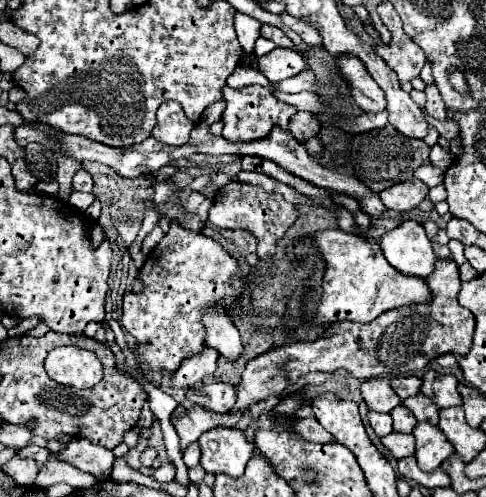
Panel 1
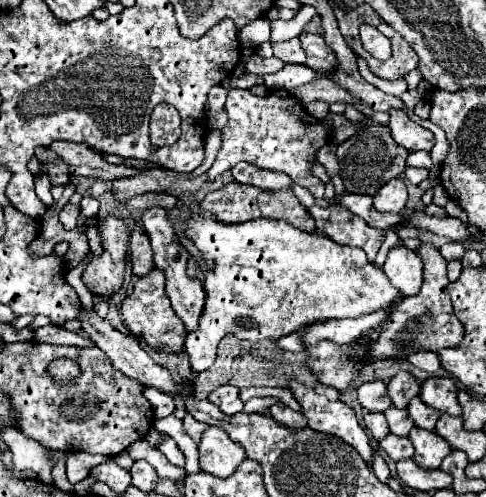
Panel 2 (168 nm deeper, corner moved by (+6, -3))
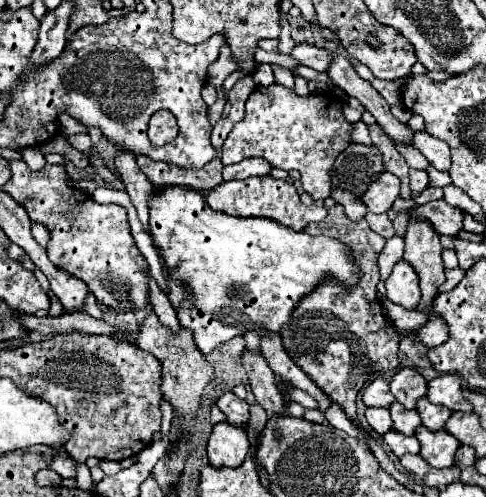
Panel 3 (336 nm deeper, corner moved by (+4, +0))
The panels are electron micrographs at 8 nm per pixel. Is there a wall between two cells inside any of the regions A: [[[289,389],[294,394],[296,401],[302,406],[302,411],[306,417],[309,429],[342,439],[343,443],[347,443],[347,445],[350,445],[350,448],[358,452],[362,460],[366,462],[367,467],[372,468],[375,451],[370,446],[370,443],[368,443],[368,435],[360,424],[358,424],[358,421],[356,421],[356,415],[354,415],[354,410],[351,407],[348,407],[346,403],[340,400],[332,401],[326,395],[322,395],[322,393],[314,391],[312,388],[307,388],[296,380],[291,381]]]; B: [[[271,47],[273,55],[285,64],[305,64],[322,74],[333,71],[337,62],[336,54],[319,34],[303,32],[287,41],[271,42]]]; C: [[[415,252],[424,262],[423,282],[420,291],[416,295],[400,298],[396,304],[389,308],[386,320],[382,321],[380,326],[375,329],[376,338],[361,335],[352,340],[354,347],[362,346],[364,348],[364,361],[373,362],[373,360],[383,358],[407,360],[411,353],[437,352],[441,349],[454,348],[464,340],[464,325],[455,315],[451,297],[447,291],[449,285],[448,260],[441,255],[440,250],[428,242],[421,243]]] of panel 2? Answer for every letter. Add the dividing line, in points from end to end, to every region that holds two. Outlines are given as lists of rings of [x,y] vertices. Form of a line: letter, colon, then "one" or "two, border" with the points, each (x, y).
A: one
B: two, border (297, 35), (301, 49), (305, 54), (305, 64)
C: one

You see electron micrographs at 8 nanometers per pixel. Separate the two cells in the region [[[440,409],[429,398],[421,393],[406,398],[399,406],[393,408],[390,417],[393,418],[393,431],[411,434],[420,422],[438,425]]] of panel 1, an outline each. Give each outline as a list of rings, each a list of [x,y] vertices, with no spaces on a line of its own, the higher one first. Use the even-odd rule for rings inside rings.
[[[418,393],[416,396],[406,398],[406,400],[401,401],[401,404],[410,409],[419,423],[428,422],[429,424],[438,425],[440,409],[423,394]]]
[[[400,403],[399,406],[393,408],[389,413],[390,417],[393,418],[393,431],[411,434],[414,427],[419,423],[414,414],[404,404]]]

